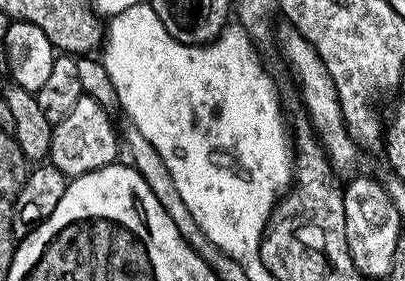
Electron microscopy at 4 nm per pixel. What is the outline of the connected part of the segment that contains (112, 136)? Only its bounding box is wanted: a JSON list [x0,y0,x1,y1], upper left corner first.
[49,95,120,177]

